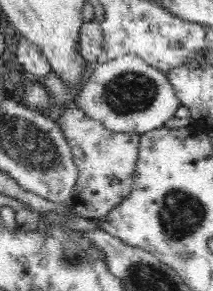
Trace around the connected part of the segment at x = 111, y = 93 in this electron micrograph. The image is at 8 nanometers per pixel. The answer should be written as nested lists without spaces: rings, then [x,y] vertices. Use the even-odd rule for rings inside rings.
[[[121,54],[117,59],[111,61],[99,61],[96,65],[89,69],[89,77],[80,87],[80,92],[73,101],[81,111],[84,111],[91,119],[96,119],[103,125],[115,132],[131,132],[144,134],[152,129],[159,129],[166,125],[166,121],[170,120],[181,106],[181,102],[174,92],[173,86],[169,78],[165,76],[165,72],[149,65],[143,61],[141,57],[135,54]]]

